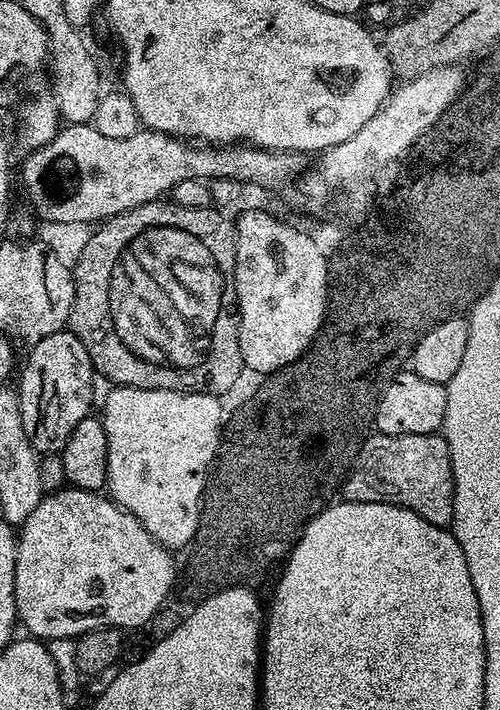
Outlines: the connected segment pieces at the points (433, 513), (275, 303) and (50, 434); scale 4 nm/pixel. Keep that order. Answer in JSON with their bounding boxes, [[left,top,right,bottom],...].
[[349,434,456,525],[234,208,325,369],[19,330,94,454]]

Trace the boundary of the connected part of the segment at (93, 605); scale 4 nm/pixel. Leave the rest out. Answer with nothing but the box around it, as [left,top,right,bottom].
[14,486,176,642]

